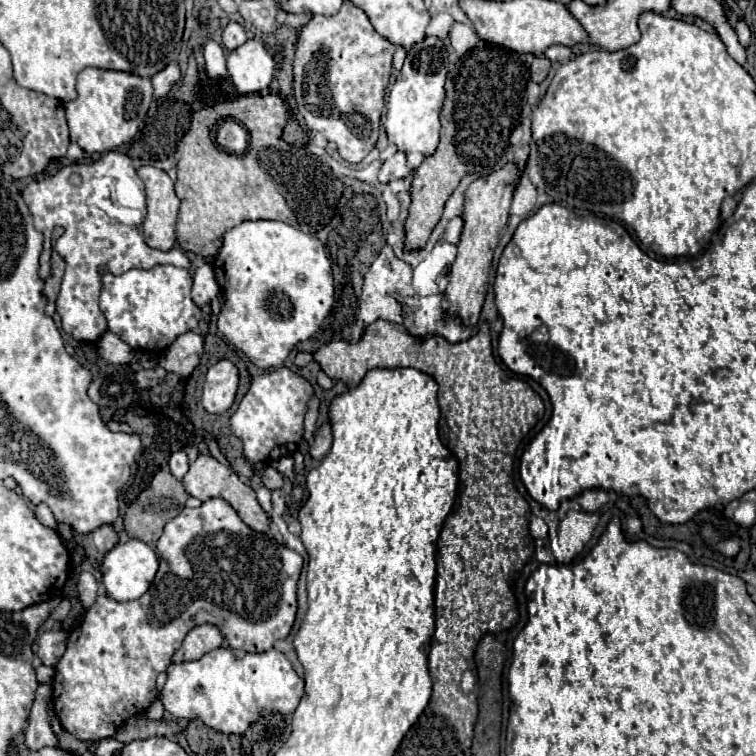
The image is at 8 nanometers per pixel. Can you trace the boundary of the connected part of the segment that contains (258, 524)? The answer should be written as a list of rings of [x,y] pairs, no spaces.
[[[198,455],[198,459],[190,463],[188,473],[184,475],[184,487],[186,487],[186,491],[188,491],[190,495],[198,497],[200,501],[206,501],[206,499],[210,499],[210,497],[222,497],[222,499],[226,499],[236,511],[240,511],[240,513],[238,513],[240,519],[242,519],[250,529],[254,529],[254,531],[258,531],[258,533],[264,533],[264,531],[268,529],[270,519],[268,519],[268,515],[264,513],[264,509],[258,505],[254,489],[252,489],[250,485],[242,483],[240,477],[238,477],[234,471],[230,471],[228,467],[224,467],[222,463],[218,463],[212,455]]]

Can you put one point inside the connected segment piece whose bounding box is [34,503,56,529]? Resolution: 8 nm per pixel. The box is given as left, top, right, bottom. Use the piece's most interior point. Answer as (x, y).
(42, 512)

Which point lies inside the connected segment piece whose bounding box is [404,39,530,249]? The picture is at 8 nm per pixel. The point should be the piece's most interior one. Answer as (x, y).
(486, 90)

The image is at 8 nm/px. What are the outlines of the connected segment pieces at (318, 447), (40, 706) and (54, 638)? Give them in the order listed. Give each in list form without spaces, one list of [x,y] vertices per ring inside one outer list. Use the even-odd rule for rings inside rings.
[[[322,425],[318,429],[318,435],[314,437],[312,445],[308,445],[308,453],[312,459],[324,459],[330,451],[332,445],[332,433],[330,433],[330,425]]]
[[[40,683],[40,687],[36,689],[34,705],[32,705],[30,719],[28,719],[28,731],[26,731],[28,749],[40,749],[44,745],[58,747],[58,739],[54,737],[54,733],[50,729],[50,719],[48,719],[48,711],[46,711],[48,697],[52,697],[52,685]]]
[[[44,631],[38,639],[38,657],[44,665],[54,667],[66,649],[66,633],[64,631]]]

